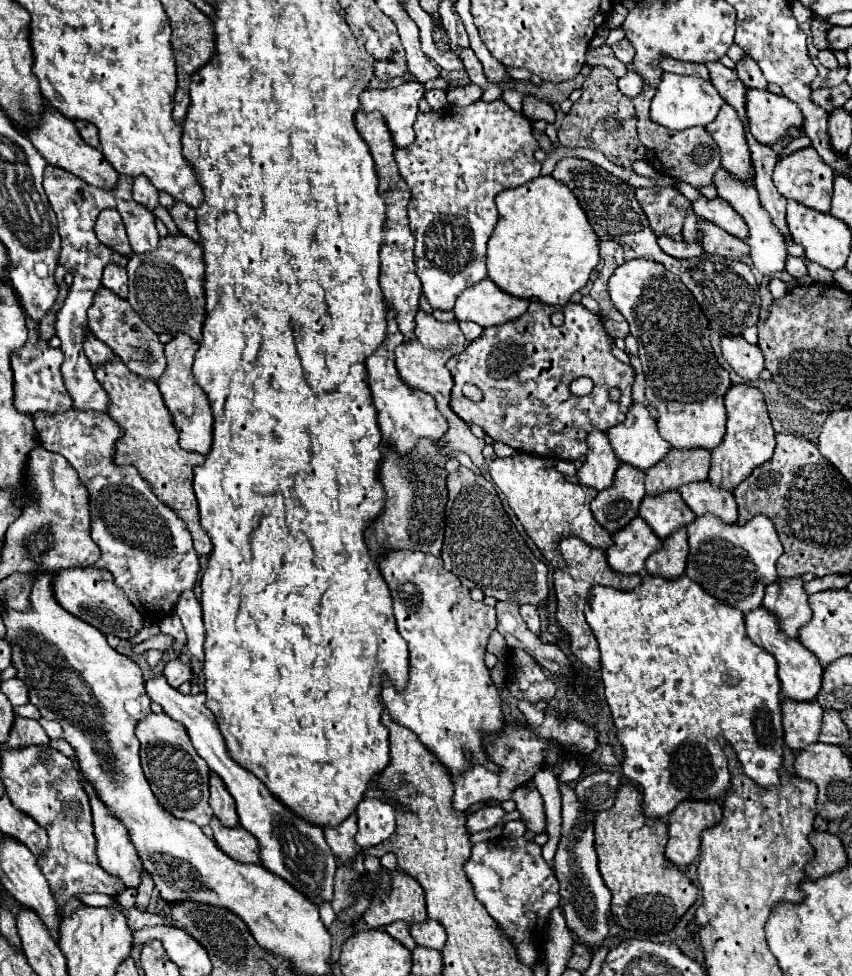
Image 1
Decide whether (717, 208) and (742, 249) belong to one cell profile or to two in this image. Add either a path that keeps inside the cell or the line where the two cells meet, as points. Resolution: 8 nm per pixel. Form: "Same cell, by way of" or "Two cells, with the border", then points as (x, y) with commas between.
Two cells, with the border (697, 218), (711, 221), (718, 227), (721, 227), (726, 233), (731, 233), (734, 237), (745, 241)

